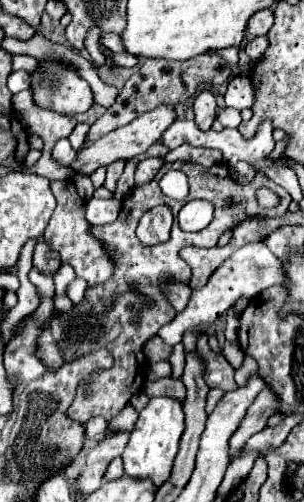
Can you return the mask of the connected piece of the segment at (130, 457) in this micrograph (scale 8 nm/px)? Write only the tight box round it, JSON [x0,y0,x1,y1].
[122,396,184,486]

